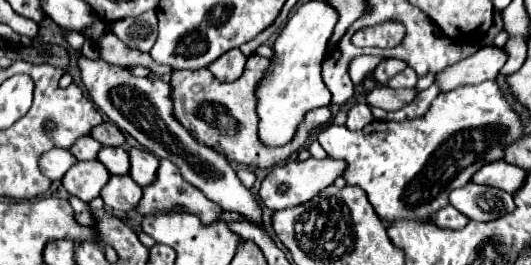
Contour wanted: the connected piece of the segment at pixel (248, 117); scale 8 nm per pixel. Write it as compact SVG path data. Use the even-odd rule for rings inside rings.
M250 55L244 67L244 73L240 79L232 81L232 83L224 83L218 81L208 69L198 69L198 71L172 71L170 77L170 99L174 105L174 117L180 125L184 125L184 129L188 129L188 133L200 141L202 145L214 149L216 153L220 153L226 159L244 163L248 167L254 169L268 169L278 165L280 161L288 159L292 153L296 153L310 137L310 133L322 125L326 125L330 121L330 109L328 107L320 107L320 109L312 109L312 113L308 113L308 117L304 117L296 137L280 147L280 149L268 149L266 145L260 143L258 133L256 133L256 125L258 125L258 117L256 117L256 95L254 89L260 81L260 77L268 71L268 59L260 57L260 55ZM214 107L224 107L226 115L232 119L232 133L222 133L222 127L218 123L222 123L216 113Z

